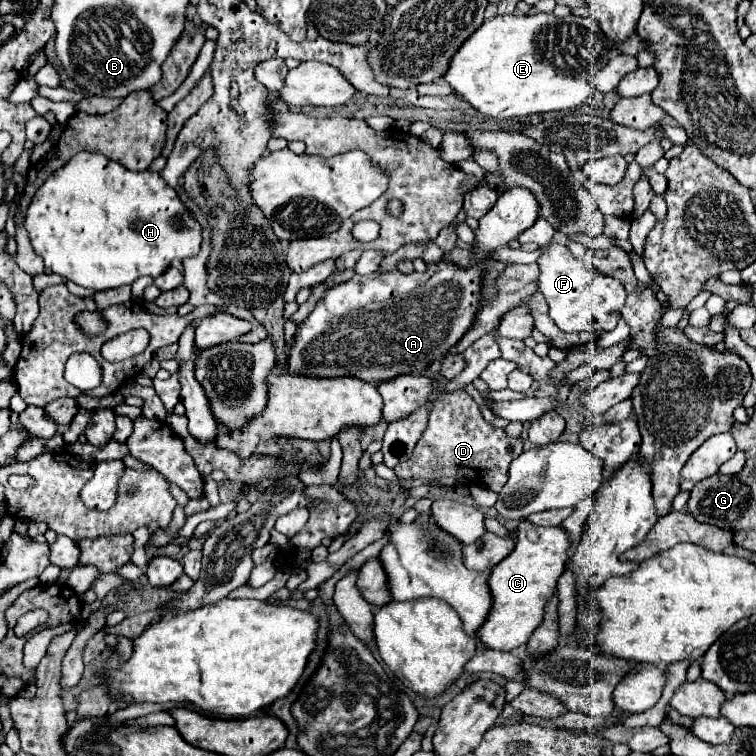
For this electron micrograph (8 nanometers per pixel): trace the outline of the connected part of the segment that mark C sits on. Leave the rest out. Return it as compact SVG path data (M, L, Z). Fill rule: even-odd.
M523 520L519 524L515 550L493 568L489 576L489 588L493 592L493 612L485 628L479 632L479 640L489 650L511 652L525 646L529 636L539 628L545 618L545 606L557 592L557 582L565 572L569 560L571 538L565 528L541 528Z

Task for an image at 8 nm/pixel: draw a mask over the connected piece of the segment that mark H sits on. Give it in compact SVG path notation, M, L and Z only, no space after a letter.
M79 152L63 168L51 174L33 196L25 228L33 250L43 258L45 268L95 292L129 286L141 276L157 278L173 266L175 260L197 256L201 250L201 224L191 216L177 192L151 170L133 172L101 154Z

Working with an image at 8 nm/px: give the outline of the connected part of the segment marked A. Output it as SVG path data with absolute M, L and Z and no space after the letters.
M511 188L507 192L503 192L497 200L497 204L479 220L479 226L475 228L475 246L473 246L473 266L459 266L459 264L453 264L449 260L439 260L439 262L433 262L433 264L427 264L427 270L425 272L411 272L411 274L403 274L399 272L397 268L391 270L391 272L375 272L375 274L369 274L369 276L355 276L347 282L341 282L341 284L335 284L335 286L329 286L323 296L319 298L315 310L299 324L297 328L297 334L293 338L293 344L289 348L289 354L287 354L287 370L297 376L311 376L311 378L343 378L343 376L355 376L363 382L369 382L369 384L381 384L381 382L387 382L387 380L393 380L397 376L403 376L403 374L413 374L415 370L423 372L431 366L433 360L443 360L445 354L465 336L465 332L469 328L473 328L475 320L477 320L477 312L481 310L483 306L483 280L485 280L485 272L489 268L489 260L493 256L493 252L497 252L499 248L505 248L511 240L517 240L527 228L531 228L537 220L537 200L533 194L529 194L529 190L525 188Z

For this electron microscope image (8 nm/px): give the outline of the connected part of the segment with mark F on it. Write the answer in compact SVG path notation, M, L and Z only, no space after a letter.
M557 238L547 244L547 250L537 264L541 268L539 290L547 298L549 316L563 332L611 332L617 326L625 304L625 288L617 278L605 276L591 264L575 260L567 246Z

